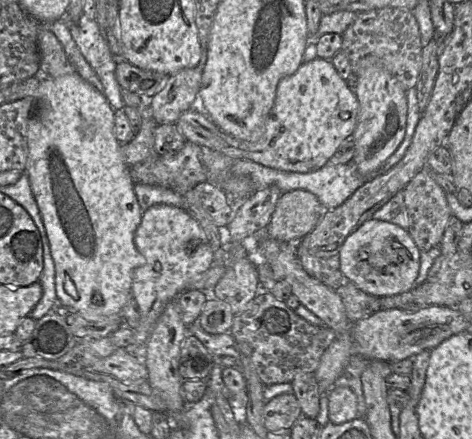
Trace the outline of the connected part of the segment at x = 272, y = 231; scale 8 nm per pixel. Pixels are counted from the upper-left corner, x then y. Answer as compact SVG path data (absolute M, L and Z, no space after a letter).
M297 189L282 193L266 226L268 237L300 240L315 228L326 210L311 192Z

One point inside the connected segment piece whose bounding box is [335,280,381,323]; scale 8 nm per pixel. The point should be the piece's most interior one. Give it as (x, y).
(358, 304)

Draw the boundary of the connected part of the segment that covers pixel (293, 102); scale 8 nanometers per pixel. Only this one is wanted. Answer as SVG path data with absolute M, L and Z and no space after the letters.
M316 58L303 63L292 75L280 80L274 105L266 119L262 137L254 143L237 139L222 131L196 105L174 123L186 142L209 148L232 159L249 160L263 166L309 173L323 167L340 144L352 136L359 112L359 102L330 60Z

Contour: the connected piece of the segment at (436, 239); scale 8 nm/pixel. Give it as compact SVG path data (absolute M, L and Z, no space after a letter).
M425 165L403 188L404 205L408 217L407 231L418 249L428 251L439 246L451 211L443 188L429 174Z

